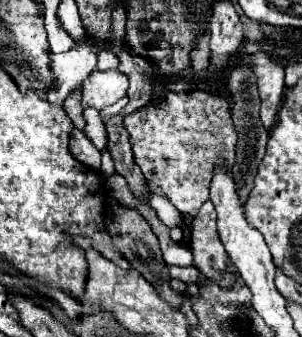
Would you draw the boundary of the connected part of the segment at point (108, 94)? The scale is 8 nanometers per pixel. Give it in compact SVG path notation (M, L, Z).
M94 70L92 76L84 80L82 106L102 110L106 106L116 104L122 96L126 96L126 90L128 90L126 74L118 70L106 70L106 72Z

